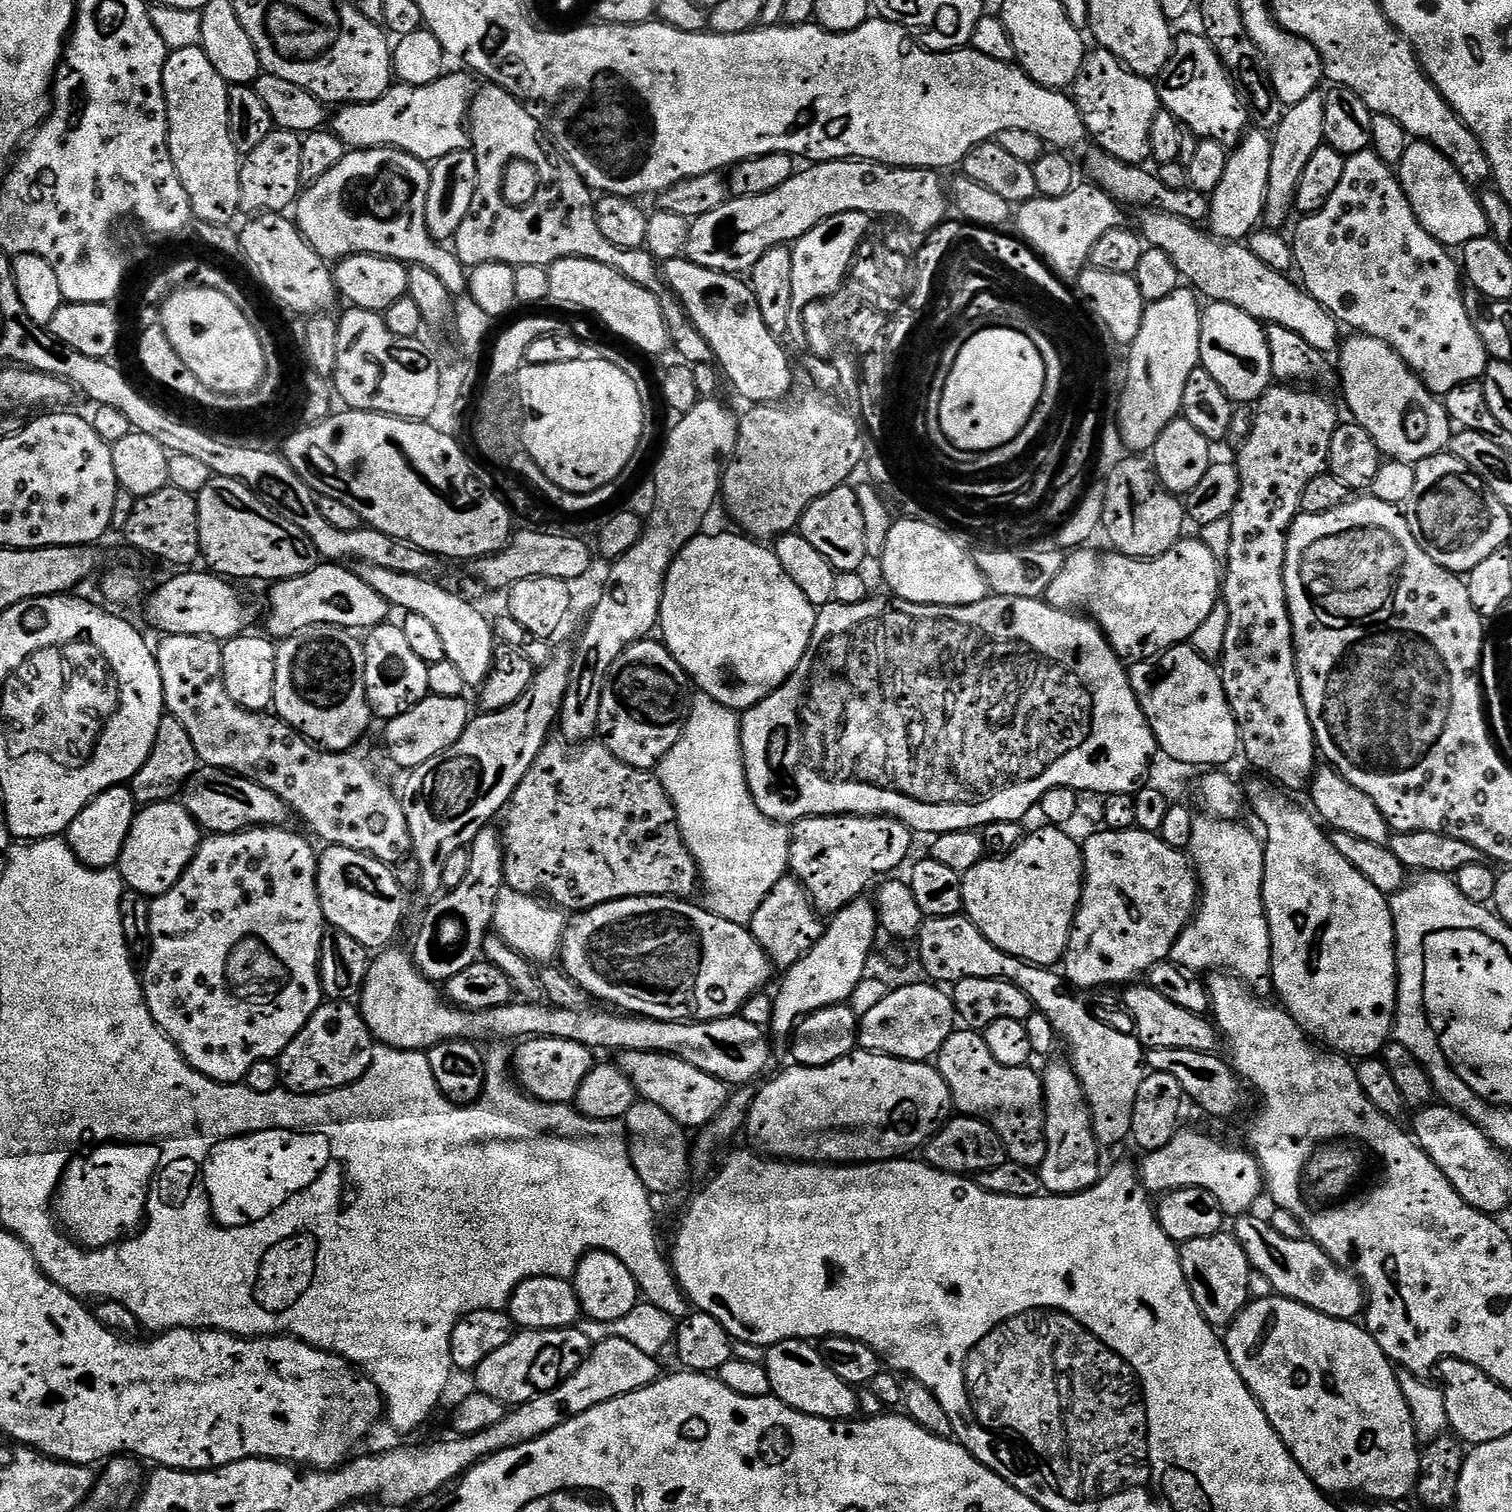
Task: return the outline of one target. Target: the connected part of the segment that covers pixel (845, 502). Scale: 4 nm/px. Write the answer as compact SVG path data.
M841 486L830 490L830 494L819 496L805 510L798 532L829 560L836 572L858 572L865 567L864 559L870 553L870 545L866 538L866 518L862 518L855 487Z

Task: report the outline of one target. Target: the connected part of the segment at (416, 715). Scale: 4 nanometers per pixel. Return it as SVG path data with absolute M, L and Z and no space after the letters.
M429 694L422 702L418 702L418 706L406 710L406 714L387 721L383 725L384 740L388 743L388 752L393 762L403 770L411 770L422 766L422 762L430 762L430 758L454 746L454 742L462 738L470 719L466 701L464 696L442 698Z

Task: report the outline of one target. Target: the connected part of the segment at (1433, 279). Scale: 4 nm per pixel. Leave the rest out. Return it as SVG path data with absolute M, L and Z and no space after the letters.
M1369 150L1359 152L1353 156L1347 157L1344 161L1342 170L1342 182L1338 182L1337 189L1322 206L1322 210L1305 215L1304 220L1296 228L1296 236L1291 237L1292 252L1296 255L1296 268L1300 272L1299 279L1303 287L1309 294L1325 308L1345 329L1350 329L1353 333L1364 333L1368 336L1381 339L1386 342L1399 354L1402 359L1412 368L1412 371L1420 377L1422 383L1433 393L1433 395L1444 398L1448 392L1463 384L1471 384L1479 381L1488 368L1488 346L1480 336L1480 330L1477 321L1472 321L1472 316L1468 313L1468 304L1464 301L1464 292L1460 289L1460 280L1462 284L1462 268L1451 251L1445 248L1443 244L1433 238L1426 229L1418 222L1410 202L1400 185L1400 177L1394 171L1393 165L1386 163L1376 151Z

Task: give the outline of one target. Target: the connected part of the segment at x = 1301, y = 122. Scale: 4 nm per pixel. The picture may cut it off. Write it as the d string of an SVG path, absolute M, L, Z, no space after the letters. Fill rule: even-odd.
M1323 91L1311 92L1302 102L1291 105L1285 111L1282 122L1272 136L1272 158L1270 160L1270 182L1264 203L1263 223L1269 229L1280 230L1291 216L1294 216L1296 197L1310 158L1314 150L1325 147L1324 127L1326 126L1326 100Z

